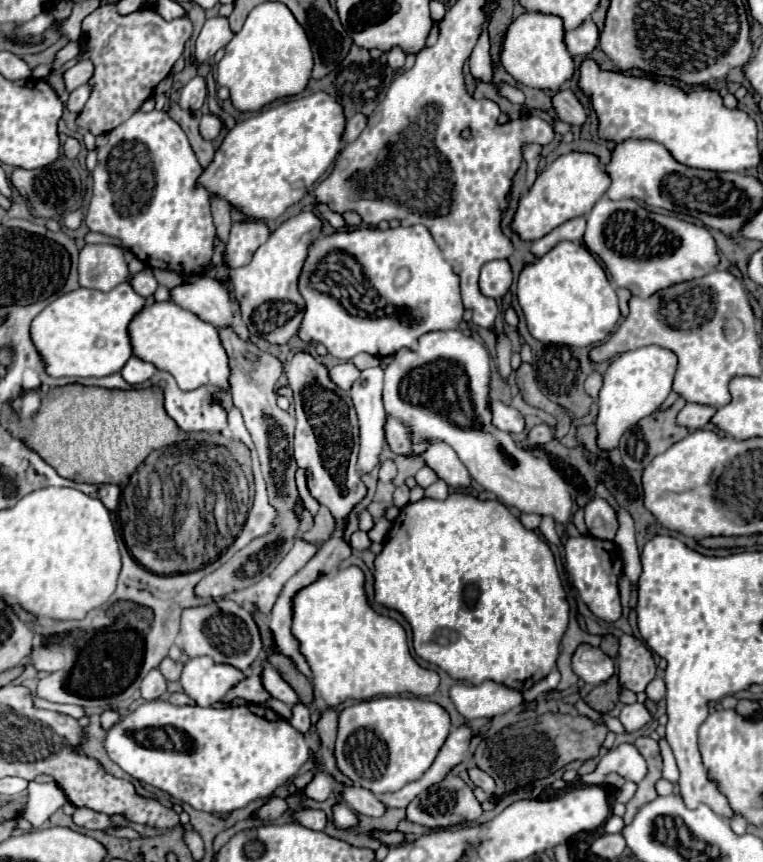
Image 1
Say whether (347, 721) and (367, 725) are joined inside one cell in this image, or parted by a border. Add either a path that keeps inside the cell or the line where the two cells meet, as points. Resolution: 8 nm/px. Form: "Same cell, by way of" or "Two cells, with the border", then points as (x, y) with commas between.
Same cell, by way of (358, 723)

